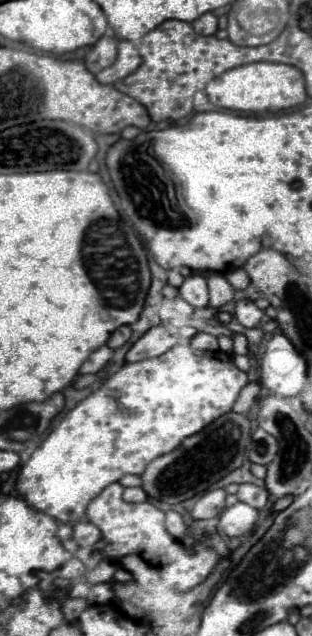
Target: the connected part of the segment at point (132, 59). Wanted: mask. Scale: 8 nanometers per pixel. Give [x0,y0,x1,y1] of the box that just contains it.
[96,41,140,85]

